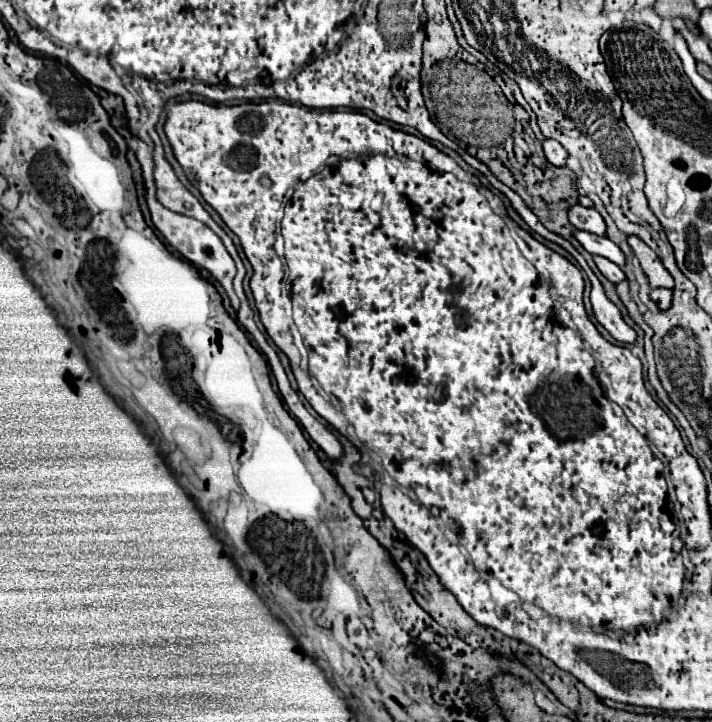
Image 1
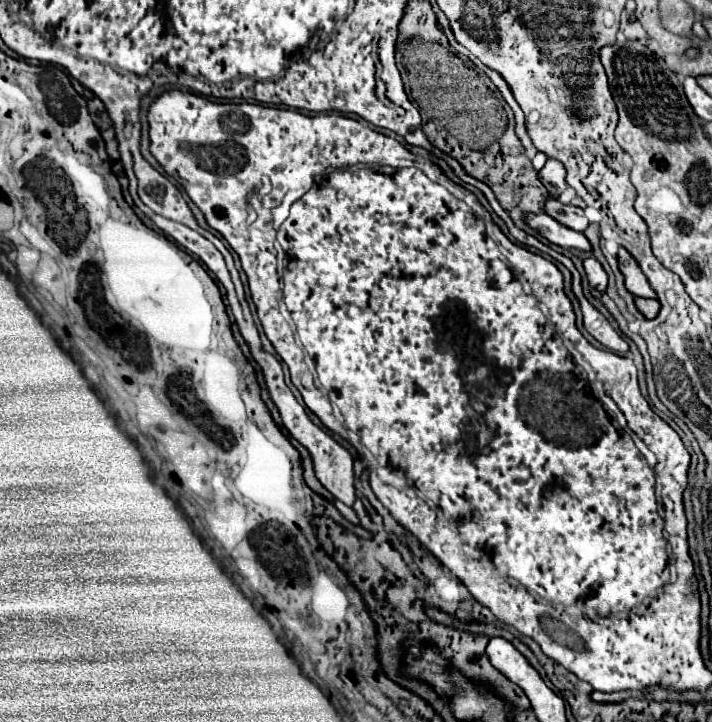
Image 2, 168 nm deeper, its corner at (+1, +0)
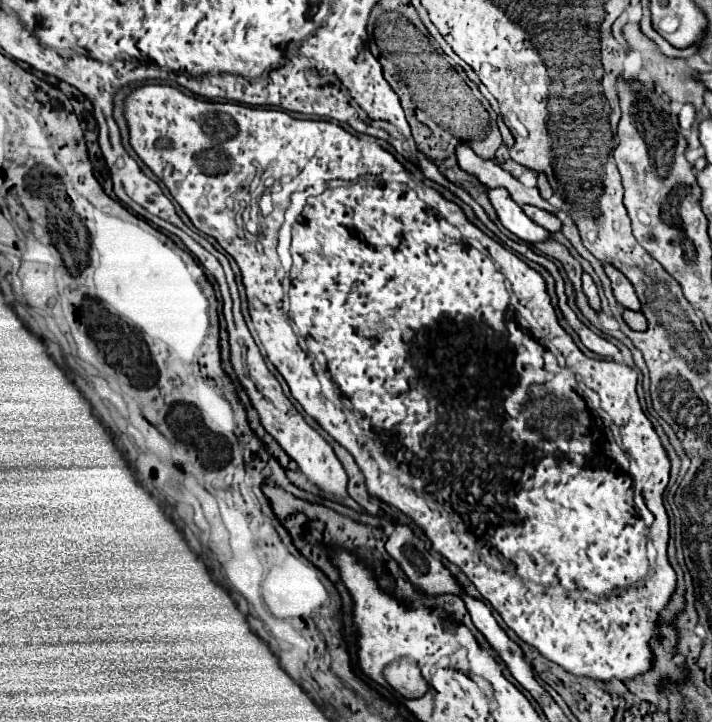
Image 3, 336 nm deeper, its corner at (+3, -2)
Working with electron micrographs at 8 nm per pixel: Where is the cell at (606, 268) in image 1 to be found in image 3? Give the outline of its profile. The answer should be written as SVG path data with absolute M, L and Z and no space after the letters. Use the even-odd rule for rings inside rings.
M582 275L582 291L584 291L584 295L588 297L588 303L590 303L590 307L596 311L596 313L600 313L600 297L598 297L598 289L596 289L596 285L594 285L594 281L590 279L590 275Z

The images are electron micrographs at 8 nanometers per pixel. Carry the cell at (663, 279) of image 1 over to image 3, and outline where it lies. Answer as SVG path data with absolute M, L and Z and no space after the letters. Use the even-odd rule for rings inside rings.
M606 265L604 271L612 283L612 291L614 291L616 301L630 311L640 311L640 301L636 299L634 287L628 283L628 279L624 279L624 275L620 275L620 271L616 271L616 267L612 267L612 265Z

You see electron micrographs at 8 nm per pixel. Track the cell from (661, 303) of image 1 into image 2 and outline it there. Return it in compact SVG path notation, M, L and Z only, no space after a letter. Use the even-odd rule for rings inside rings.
M636 297L636 305L642 311L646 319L654 319L660 311L660 301L658 299L646 299L646 297Z

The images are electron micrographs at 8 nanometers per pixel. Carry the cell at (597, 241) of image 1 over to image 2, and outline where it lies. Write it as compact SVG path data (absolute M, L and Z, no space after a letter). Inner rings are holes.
M540 213L540 215L530 217L528 225L532 229L536 229L542 237L546 237L554 245L560 245L560 247L566 247L566 249L578 249L578 251L584 251L584 253L592 255L592 245L586 239L584 233L578 233L578 231L568 229L566 225L558 223L556 219L552 219L546 213Z

